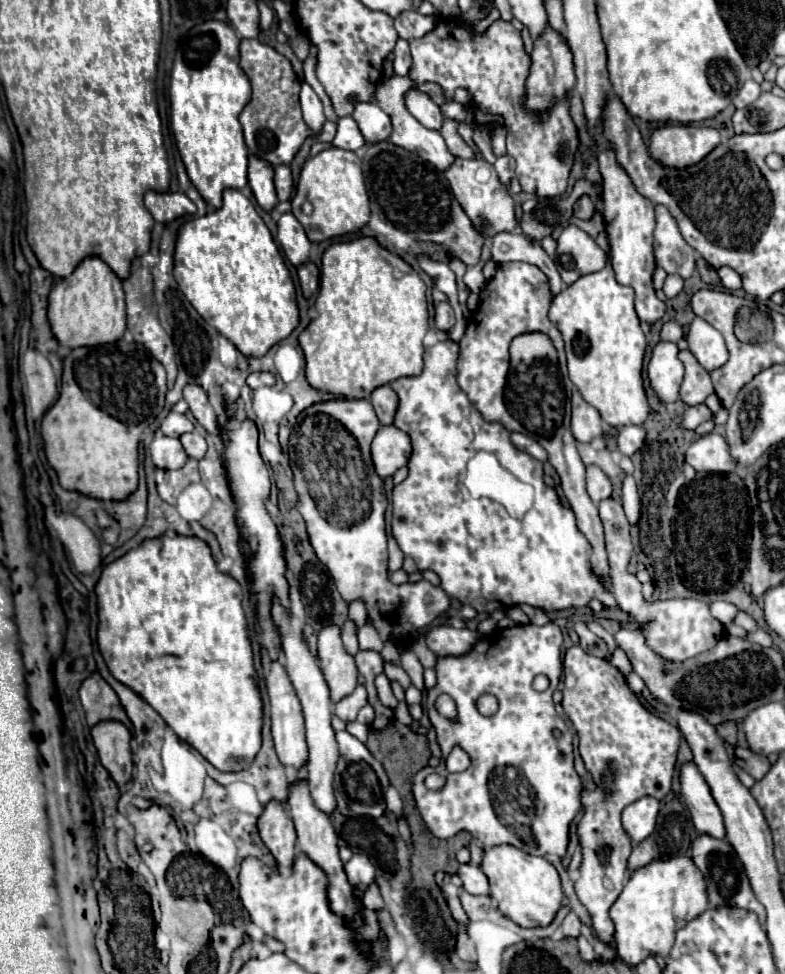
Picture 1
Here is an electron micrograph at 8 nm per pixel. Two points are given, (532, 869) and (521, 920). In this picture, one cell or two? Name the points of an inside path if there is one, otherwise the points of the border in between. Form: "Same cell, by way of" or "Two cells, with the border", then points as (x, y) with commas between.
Same cell, by way of (526, 895)

